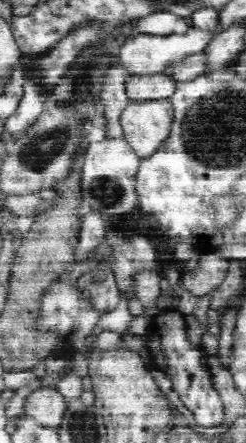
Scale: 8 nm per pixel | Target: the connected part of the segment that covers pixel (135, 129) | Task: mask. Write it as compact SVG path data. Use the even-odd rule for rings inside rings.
M170 99L131 101L120 116L124 138L142 160L152 156L170 135L174 110Z

